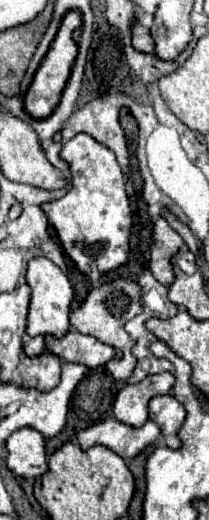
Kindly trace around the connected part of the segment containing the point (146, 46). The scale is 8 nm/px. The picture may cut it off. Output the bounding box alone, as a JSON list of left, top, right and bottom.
[131,23,155,53]

